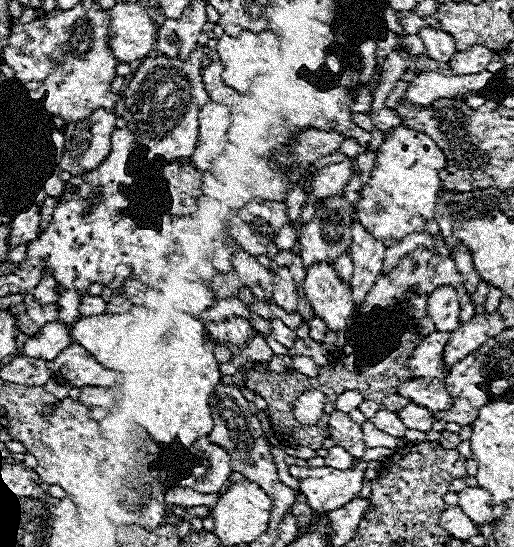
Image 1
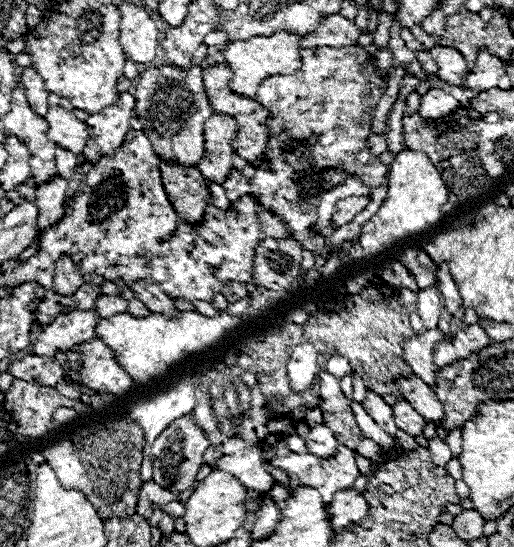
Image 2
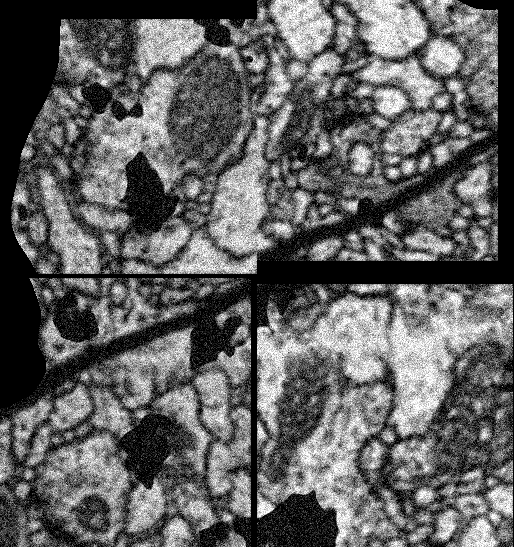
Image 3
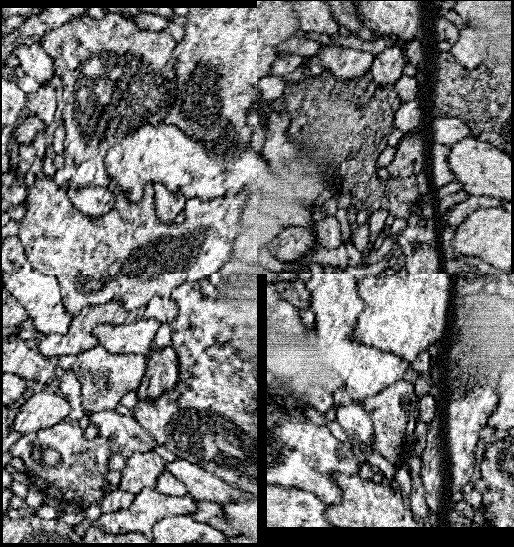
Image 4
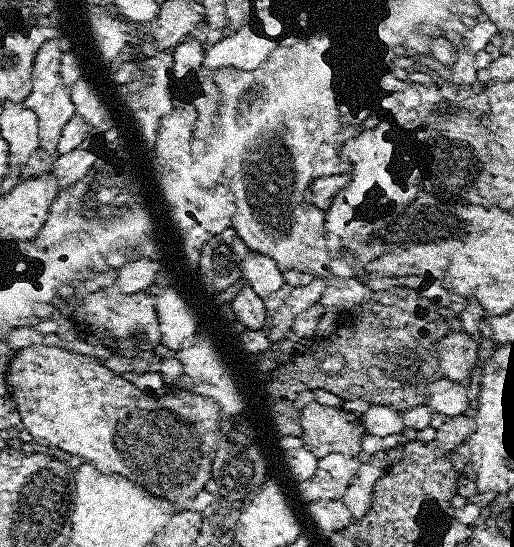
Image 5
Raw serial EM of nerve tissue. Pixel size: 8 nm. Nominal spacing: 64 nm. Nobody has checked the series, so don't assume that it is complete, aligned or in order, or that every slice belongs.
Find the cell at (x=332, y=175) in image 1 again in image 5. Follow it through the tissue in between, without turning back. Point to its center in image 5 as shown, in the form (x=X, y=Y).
(x=325, y=188)

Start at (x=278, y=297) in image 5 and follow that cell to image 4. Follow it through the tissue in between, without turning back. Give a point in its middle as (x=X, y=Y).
(x=292, y=214)

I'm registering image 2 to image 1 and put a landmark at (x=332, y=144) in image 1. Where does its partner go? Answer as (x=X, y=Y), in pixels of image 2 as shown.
(x=343, y=179)

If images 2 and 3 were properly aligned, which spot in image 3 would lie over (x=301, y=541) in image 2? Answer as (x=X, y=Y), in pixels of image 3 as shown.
(x=384, y=4)

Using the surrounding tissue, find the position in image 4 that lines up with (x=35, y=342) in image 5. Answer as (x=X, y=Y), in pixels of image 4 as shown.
(x=420, y=497)

